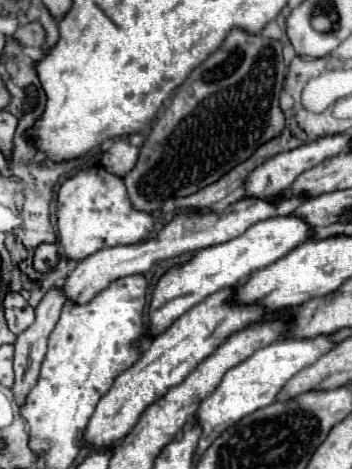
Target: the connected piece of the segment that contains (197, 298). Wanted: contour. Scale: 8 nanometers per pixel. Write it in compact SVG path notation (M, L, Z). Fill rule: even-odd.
M279 216L279 218L261 220L253 226L249 226L241 236L237 236L229 242L199 250L191 262L171 268L157 282L155 292L153 292L153 300L149 306L149 318L151 318L149 330L151 330L151 334L157 336L159 332L163 332L181 314L185 314L189 308L193 308L195 304L205 300L209 294L213 294L221 288L245 282L249 278L249 274L263 270L265 266L271 266L273 262L277 262L279 258L289 254L293 248L297 248L301 242L305 242L313 234L315 234L315 230L303 218Z

